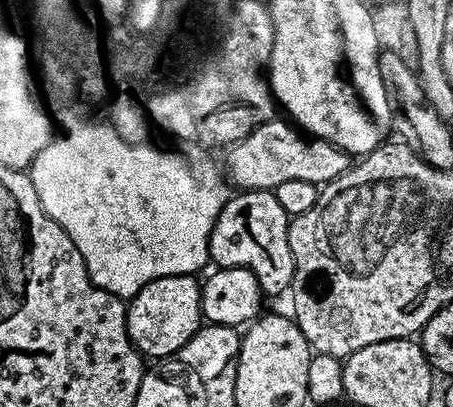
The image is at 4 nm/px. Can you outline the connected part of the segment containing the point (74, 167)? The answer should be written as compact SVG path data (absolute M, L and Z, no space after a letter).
M80 130L79 133L69 135L68 138L58 134L50 138L50 141L34 158L27 174L32 183L39 205L45 214L54 219L69 235L71 241L81 254L81 260L85 262L85 269L89 274L89 281L97 287L102 287L107 293L117 296L122 301L128 301L133 296L141 292L142 287L146 287L151 281L171 277L172 275L192 275L198 274L204 263L210 262L209 257L209 233L213 228L213 222L217 220L217 215L221 212L227 198L225 192L226 184L216 179L213 175L204 175L201 171L193 171L193 167L177 151L164 151L161 147L149 147L148 142L129 143L120 138L115 130Z

